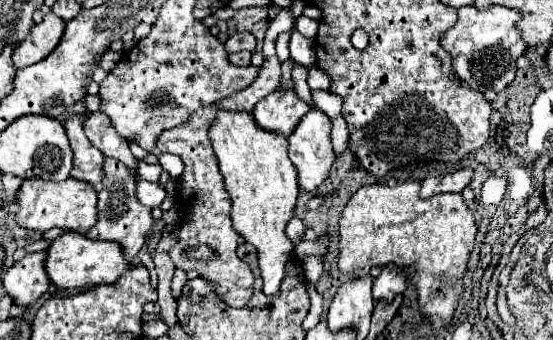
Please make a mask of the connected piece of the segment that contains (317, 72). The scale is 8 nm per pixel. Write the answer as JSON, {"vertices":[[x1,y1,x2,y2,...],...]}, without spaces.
{"vertices":[[316,64,315,67,311,67,309,71,309,80,308,86,310,88,320,88,320,90,328,90,328,86,330,86,330,78,328,76,324,76,324,70]]}

